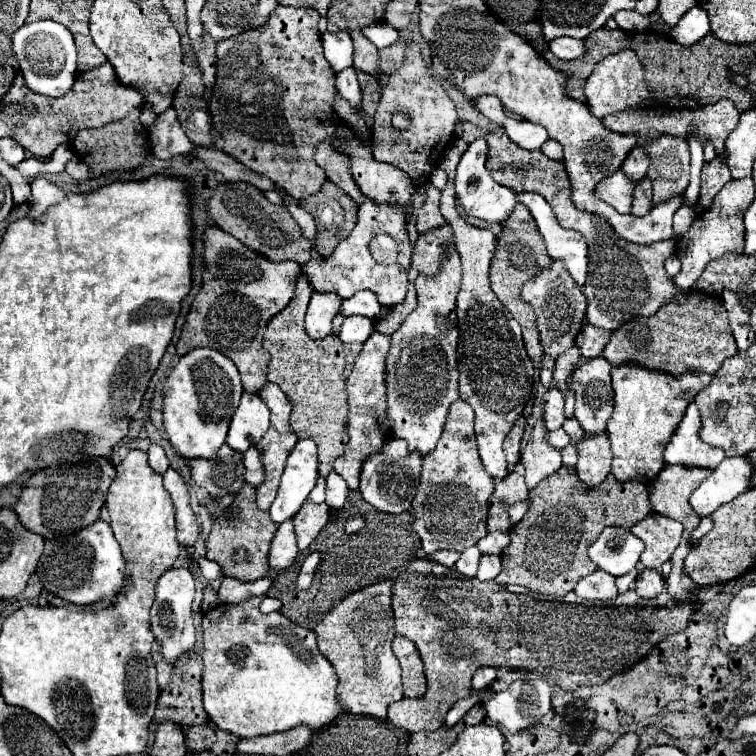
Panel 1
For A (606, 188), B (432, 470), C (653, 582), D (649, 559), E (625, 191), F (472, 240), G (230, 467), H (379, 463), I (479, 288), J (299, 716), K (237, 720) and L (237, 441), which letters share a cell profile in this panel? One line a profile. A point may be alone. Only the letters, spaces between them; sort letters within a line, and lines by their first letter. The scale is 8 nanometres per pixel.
A E
B
C
D
F I
G
H
J K
L

